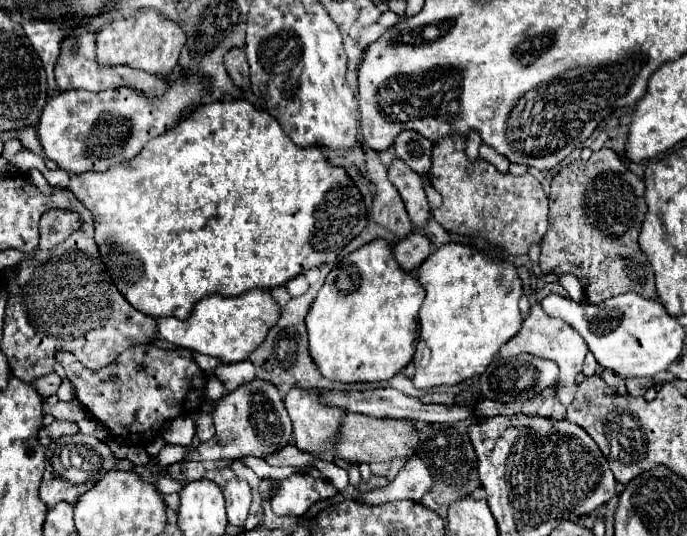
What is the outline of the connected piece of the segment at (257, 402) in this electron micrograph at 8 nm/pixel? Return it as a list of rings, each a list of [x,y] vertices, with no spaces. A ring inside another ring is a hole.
[[[259,378],[239,386],[237,390],[221,396],[211,402],[215,418],[215,436],[209,442],[201,442],[187,460],[237,460],[241,456],[257,456],[263,458],[285,444],[291,442],[291,420],[285,412],[283,398],[271,382],[263,382]]]

